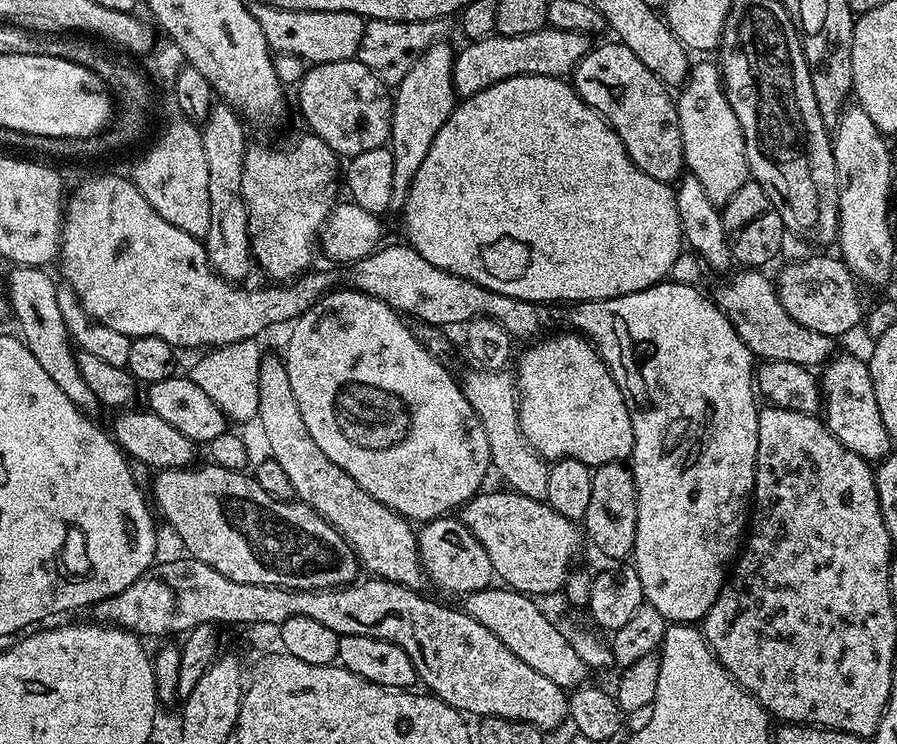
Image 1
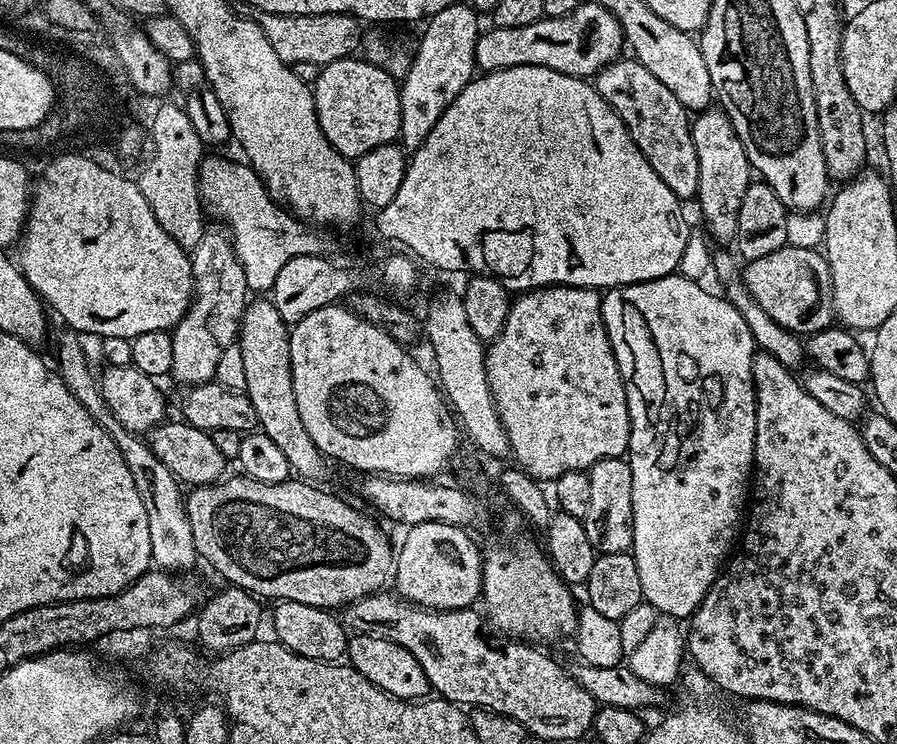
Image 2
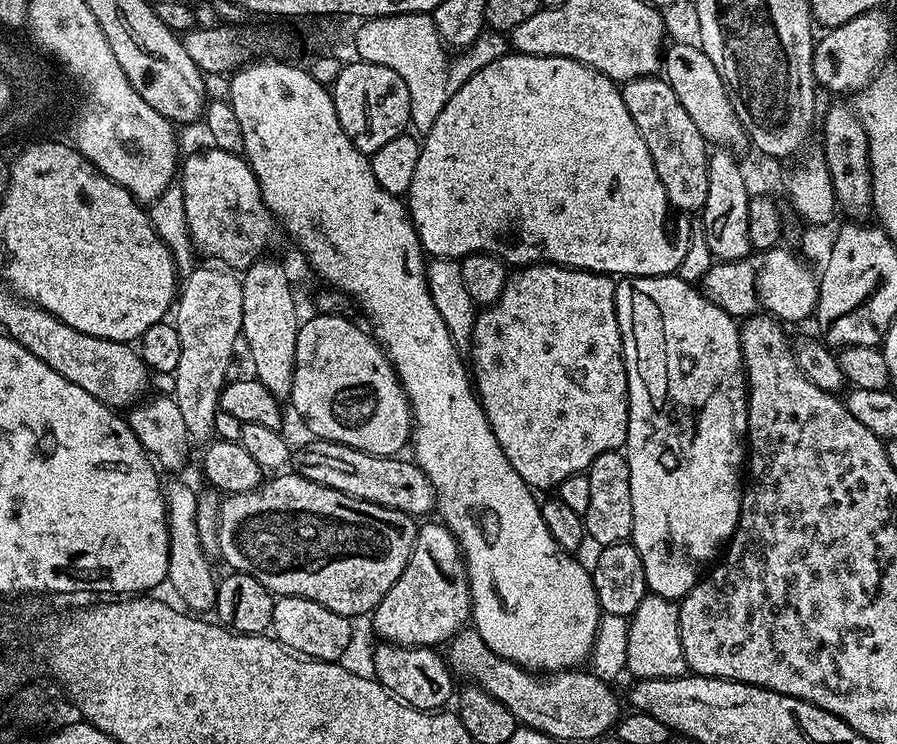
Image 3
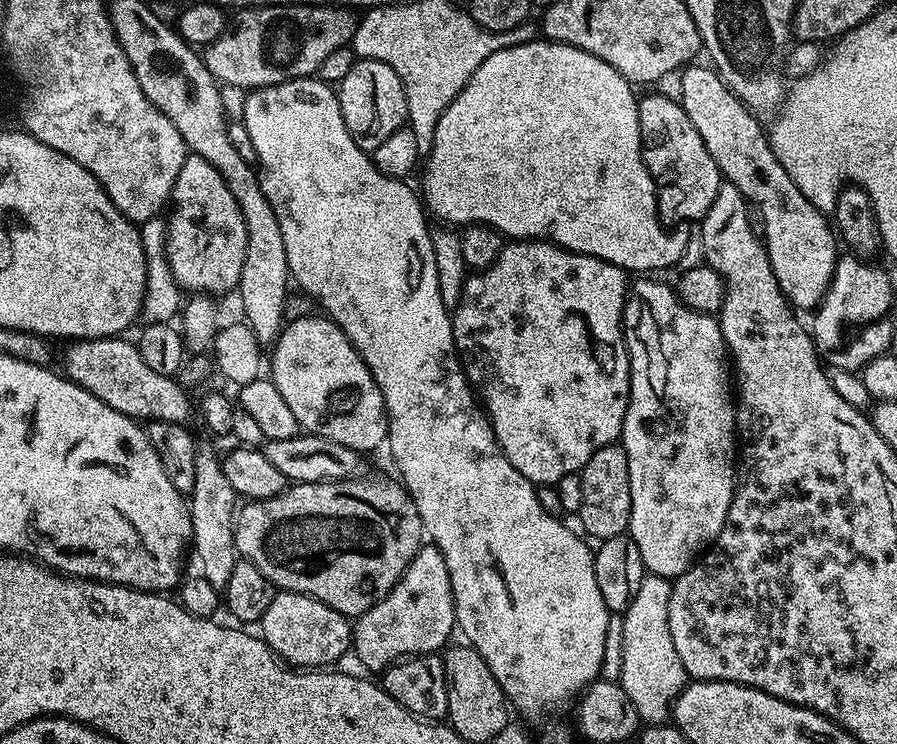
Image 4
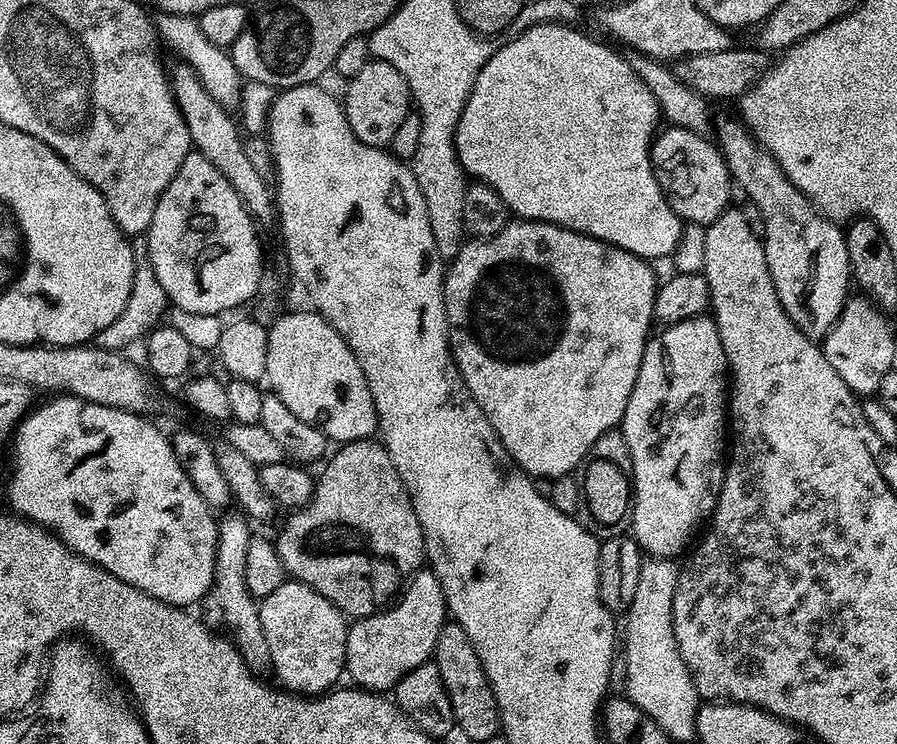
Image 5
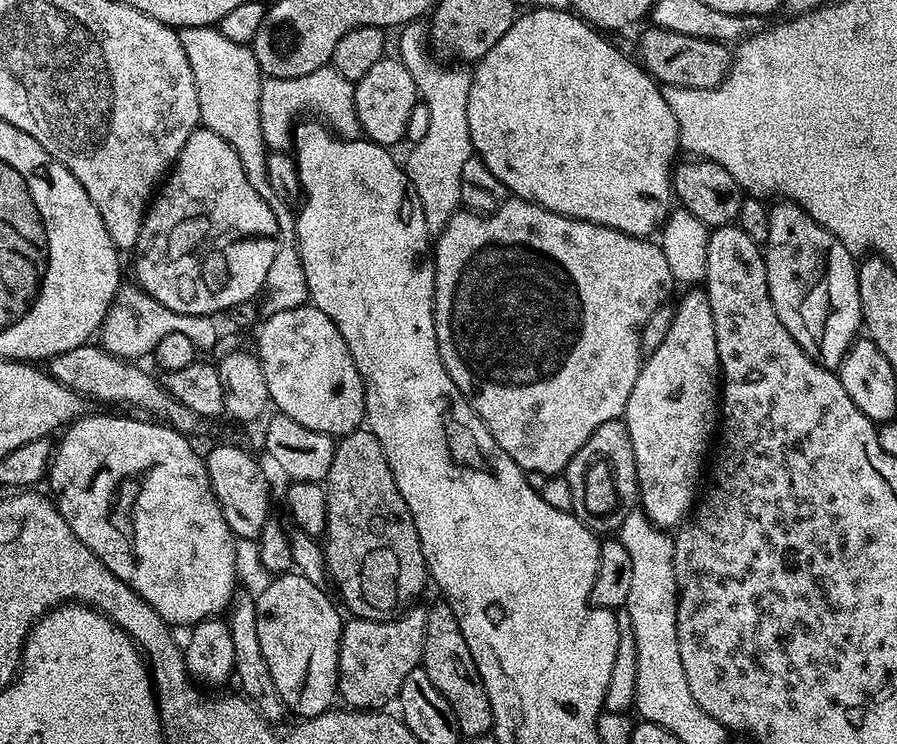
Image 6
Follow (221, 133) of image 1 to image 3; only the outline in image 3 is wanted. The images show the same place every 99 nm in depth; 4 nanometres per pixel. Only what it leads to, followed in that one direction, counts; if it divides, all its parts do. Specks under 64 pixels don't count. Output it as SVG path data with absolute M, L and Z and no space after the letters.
M216 262L205 263L205 268L193 267L183 277L178 299L174 304L174 323L178 330L178 343L182 346L182 355L178 357L178 366L171 377L171 395L178 402L178 411L186 421L186 430L193 441L208 442L214 436L214 418L220 404L220 392L229 379L228 367L232 364L232 355L242 333L242 286L241 277L233 269Z

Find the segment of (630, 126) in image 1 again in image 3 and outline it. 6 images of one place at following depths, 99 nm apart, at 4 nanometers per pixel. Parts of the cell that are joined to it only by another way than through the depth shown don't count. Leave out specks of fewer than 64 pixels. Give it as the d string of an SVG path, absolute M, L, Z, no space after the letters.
M659 75L629 80L622 91L626 110L630 110L630 118L634 118L634 126L638 126L638 134L642 134L646 150L650 150L654 170L658 170L658 178L666 190L669 205L675 211L677 208L680 212L699 213L706 202L706 193L710 191L708 141L702 138L698 126L694 126L682 102L678 102L678 94L674 94L667 80Z

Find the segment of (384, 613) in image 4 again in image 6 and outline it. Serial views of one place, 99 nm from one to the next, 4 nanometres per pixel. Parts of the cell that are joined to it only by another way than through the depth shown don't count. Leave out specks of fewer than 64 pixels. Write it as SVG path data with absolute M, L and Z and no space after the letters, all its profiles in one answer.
M413 606L391 620L352 618L340 630L338 696L352 710L380 710L399 697L410 670L421 667L424 658L427 611Z

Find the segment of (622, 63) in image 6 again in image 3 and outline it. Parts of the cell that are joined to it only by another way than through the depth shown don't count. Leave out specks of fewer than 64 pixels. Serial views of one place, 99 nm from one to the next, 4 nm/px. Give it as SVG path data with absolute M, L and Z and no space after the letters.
M516 52L490 62L490 66L482 66L470 82L463 84L458 94L442 106L442 114L434 118L434 126L423 133L418 167L414 169L414 178L406 194L406 207L421 248L432 258L446 256L449 260L460 260L475 252L490 252L509 266L561 264L563 268L581 268L587 272L603 272L606 276L623 278L673 275L690 250L690 239L686 233L676 232L671 240L664 229L670 213L668 195L658 178L658 170L654 170L650 150L646 150L646 142L642 142L642 134L638 134L638 126L634 126L630 110L626 110L624 94L617 81L574 58L561 56L527 56Z

